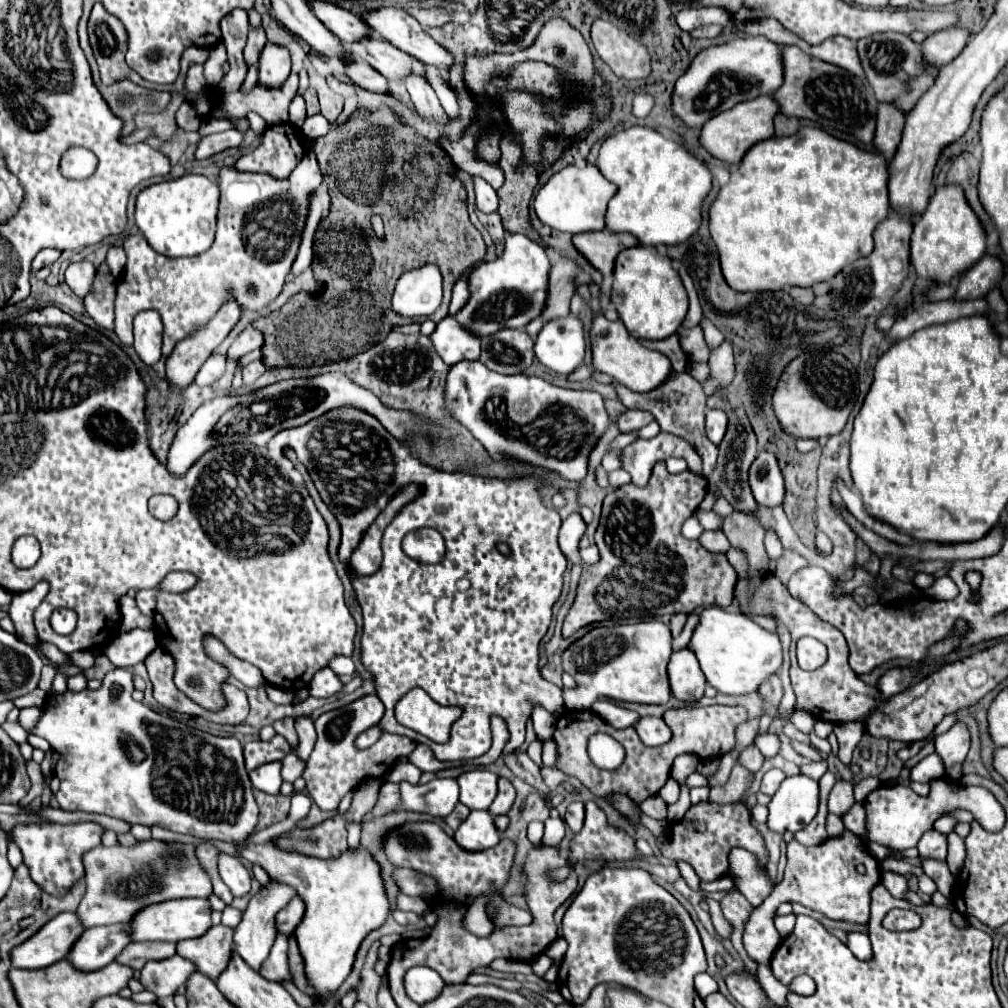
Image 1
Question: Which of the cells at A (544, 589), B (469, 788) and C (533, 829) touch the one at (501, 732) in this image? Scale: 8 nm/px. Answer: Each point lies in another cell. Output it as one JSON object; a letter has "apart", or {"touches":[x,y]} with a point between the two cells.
{"A":{"touches":[507,730]},"B":{"touches":[481,767]},"C":"apart"}

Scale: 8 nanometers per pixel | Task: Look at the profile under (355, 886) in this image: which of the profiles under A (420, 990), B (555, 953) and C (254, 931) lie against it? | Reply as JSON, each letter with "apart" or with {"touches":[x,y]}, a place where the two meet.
{"A":"apart","B":"apart","C":{"touches":[285,884]}}

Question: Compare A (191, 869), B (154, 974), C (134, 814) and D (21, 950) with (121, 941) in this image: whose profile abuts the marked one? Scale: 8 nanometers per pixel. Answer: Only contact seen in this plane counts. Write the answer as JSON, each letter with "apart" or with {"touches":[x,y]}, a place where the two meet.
{"A":{"touches":[106,924]},"B":"apart","C":"apart","D":{"touches":[74,941]}}

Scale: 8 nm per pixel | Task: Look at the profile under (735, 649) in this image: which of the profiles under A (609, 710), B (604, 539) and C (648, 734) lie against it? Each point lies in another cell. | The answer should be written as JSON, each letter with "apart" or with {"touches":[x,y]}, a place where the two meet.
{"A":"apart","B":{"touches":[710,606]},"C":"apart"}

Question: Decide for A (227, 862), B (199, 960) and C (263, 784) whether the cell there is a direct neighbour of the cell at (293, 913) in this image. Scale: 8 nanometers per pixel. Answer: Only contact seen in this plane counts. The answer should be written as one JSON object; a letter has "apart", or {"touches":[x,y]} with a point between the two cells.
{"A":"apart","B":"apart","C":"apart"}

